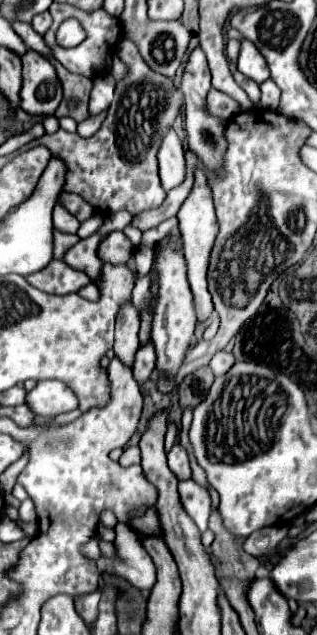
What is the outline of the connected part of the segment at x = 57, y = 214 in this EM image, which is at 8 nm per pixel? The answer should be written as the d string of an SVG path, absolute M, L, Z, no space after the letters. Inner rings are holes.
M57 202L53 208L53 224L57 230L67 232L67 234L75 234L79 228L79 220L73 214L69 214L61 202Z

